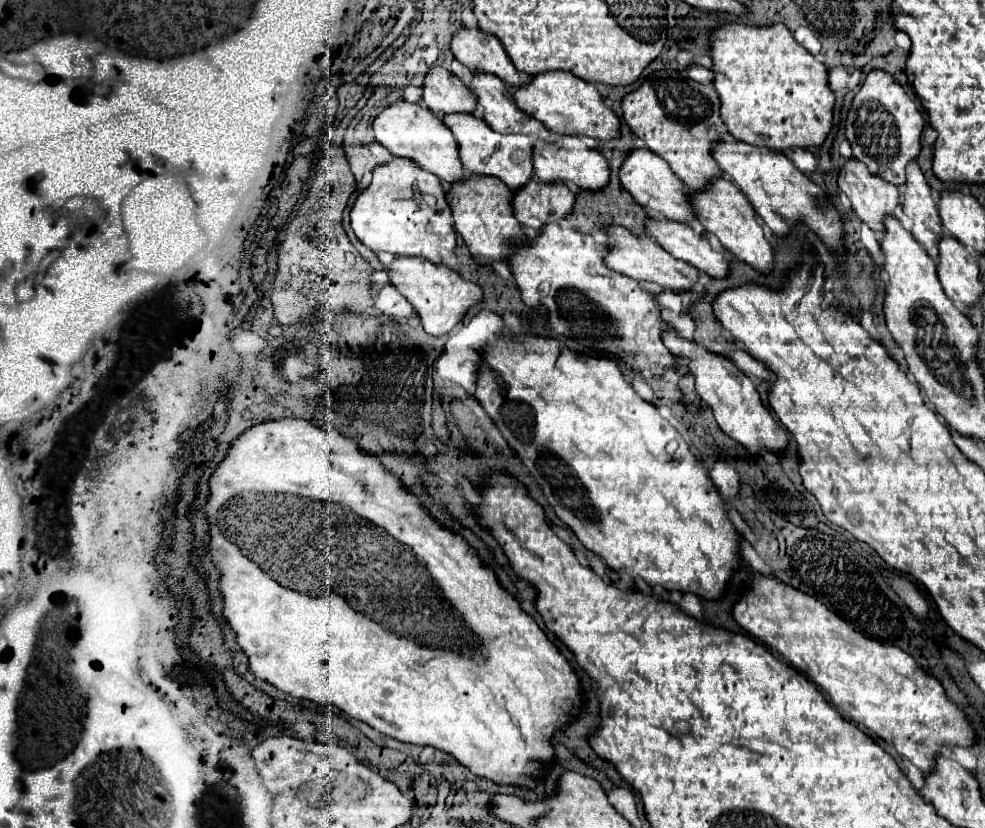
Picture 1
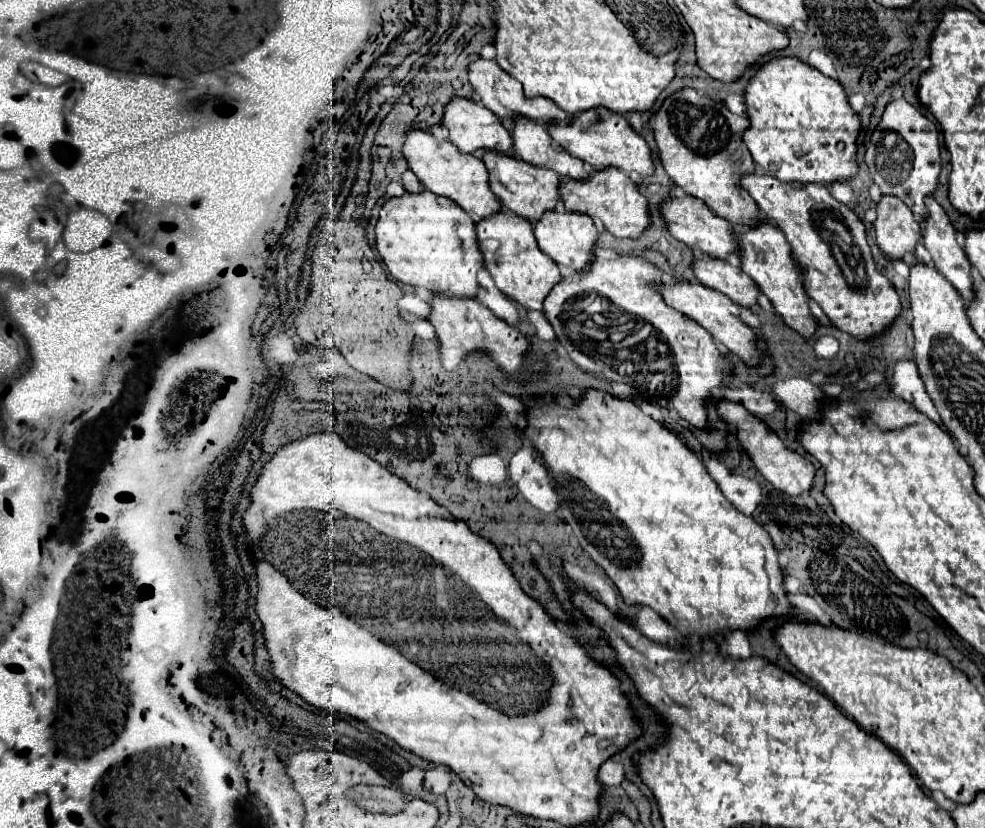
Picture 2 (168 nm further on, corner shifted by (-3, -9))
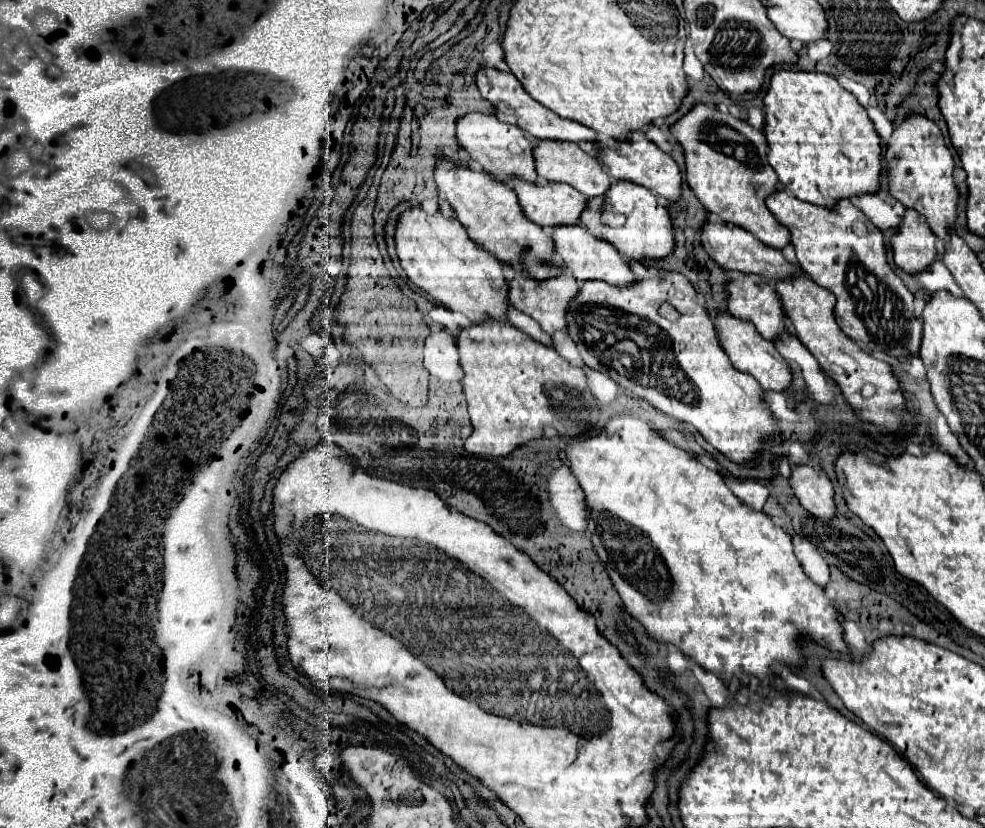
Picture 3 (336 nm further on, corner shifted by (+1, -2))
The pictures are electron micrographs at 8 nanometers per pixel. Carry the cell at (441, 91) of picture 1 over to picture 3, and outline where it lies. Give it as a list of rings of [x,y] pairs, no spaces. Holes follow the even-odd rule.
[[[467,113],[457,119],[457,139],[459,145],[477,161],[487,173],[495,175],[499,181],[507,183],[511,175],[523,177],[525,181],[535,181],[535,165],[531,157],[533,145],[523,137],[523,131],[517,125],[509,125],[499,121],[495,115],[487,113]]]

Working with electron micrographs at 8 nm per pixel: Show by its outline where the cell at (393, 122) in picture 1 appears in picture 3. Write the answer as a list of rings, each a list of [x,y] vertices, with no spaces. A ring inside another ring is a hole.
[[[439,159],[433,169],[433,179],[439,189],[439,195],[449,201],[449,205],[455,211],[455,217],[467,227],[471,237],[479,241],[487,251],[491,251],[495,257],[513,263],[515,267],[525,265],[525,271],[529,277],[535,279],[547,279],[561,273],[561,267],[553,263],[553,241],[547,229],[541,225],[531,223],[515,197],[515,191],[505,185],[503,181],[491,177],[491,173],[485,171],[473,171],[467,165],[459,165],[449,159]],[[531,247],[531,255],[521,257],[521,249]]]

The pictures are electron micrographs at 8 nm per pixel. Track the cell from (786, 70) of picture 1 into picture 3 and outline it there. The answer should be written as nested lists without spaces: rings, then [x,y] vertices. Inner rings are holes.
[[[779,69],[771,75],[763,105],[769,165],[797,199],[831,207],[841,197],[879,189],[881,139],[865,109],[835,77]]]

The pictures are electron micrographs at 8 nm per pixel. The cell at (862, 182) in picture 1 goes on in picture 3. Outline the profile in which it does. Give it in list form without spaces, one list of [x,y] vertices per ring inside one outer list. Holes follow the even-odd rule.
[[[905,209],[899,227],[891,235],[891,249],[895,265],[907,273],[927,269],[937,259],[935,235],[915,209]]]

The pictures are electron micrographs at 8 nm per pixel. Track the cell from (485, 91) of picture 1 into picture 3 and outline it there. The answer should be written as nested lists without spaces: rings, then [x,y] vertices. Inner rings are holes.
[[[539,139],[539,145],[533,147],[533,159],[535,159],[535,169],[539,179],[569,183],[571,187],[575,187],[579,193],[587,197],[599,197],[607,191],[607,185],[611,185],[611,179],[607,173],[603,173],[603,167],[599,165],[599,161],[587,155],[577,143]]]

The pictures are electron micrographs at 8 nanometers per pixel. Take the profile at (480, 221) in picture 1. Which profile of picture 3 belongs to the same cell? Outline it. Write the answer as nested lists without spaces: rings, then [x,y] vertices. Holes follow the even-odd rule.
[[[563,269],[563,273],[559,277],[551,277],[549,281],[535,281],[531,279],[527,273],[519,273],[519,279],[511,279],[509,281],[509,299],[513,303],[513,307],[517,307],[519,311],[531,315],[545,333],[553,333],[555,329],[565,331],[565,313],[567,313],[567,305],[571,303],[571,299],[575,297],[575,293],[579,291],[577,287],[577,279]]]

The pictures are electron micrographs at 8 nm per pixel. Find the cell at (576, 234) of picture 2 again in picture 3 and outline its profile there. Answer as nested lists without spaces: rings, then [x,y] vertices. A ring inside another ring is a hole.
[[[555,225],[553,227],[553,245],[555,245],[555,255],[581,281],[601,279],[611,285],[629,285],[631,281],[637,279],[631,273],[629,265],[619,257],[619,251],[609,241],[591,235],[583,225]]]

